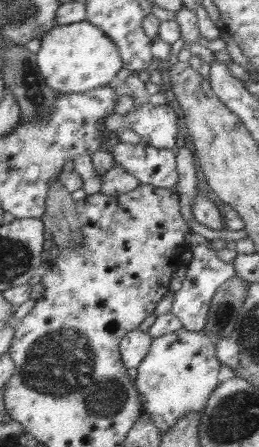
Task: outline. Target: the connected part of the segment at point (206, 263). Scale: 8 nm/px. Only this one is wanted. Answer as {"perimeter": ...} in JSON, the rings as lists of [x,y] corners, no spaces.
{"perimeter":[[[207,241],[203,245],[190,247],[193,259],[187,268],[187,277],[178,292],[174,292],[171,313],[179,318],[183,328],[189,331],[203,331],[207,323],[209,304],[214,298],[219,286],[235,277],[236,272],[232,263],[226,263],[217,256],[217,250],[212,248],[213,241]]]}

